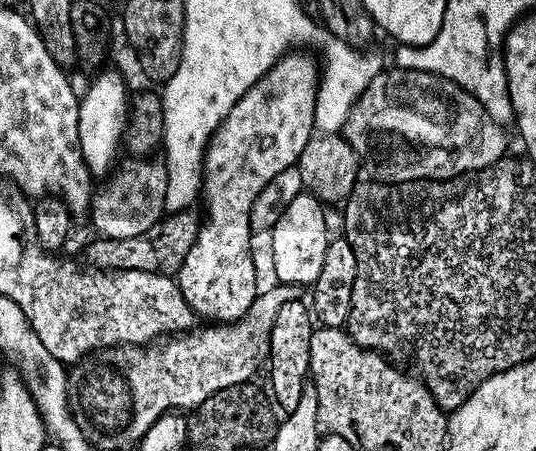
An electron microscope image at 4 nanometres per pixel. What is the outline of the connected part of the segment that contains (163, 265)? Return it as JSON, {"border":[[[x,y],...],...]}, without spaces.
{"border":[[[189,209],[165,214],[163,219],[154,225],[150,225],[150,229],[146,229],[146,233],[138,233],[138,237],[126,237],[125,239],[93,238],[93,243],[84,251],[85,260],[83,259],[83,262],[89,268],[97,271],[141,271],[142,273],[175,276],[186,261],[186,253],[190,253],[190,245],[194,245],[194,241],[200,232],[202,219],[199,214],[196,216],[194,212],[195,210]]]}

